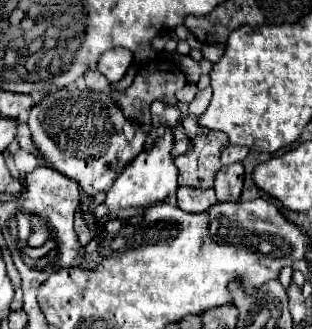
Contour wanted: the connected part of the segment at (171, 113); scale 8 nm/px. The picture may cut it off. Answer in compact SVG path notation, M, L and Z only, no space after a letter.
M156 101L156 103L152 103L152 115L158 117L170 129L180 125L180 111L178 111L178 107L168 107L168 105Z

